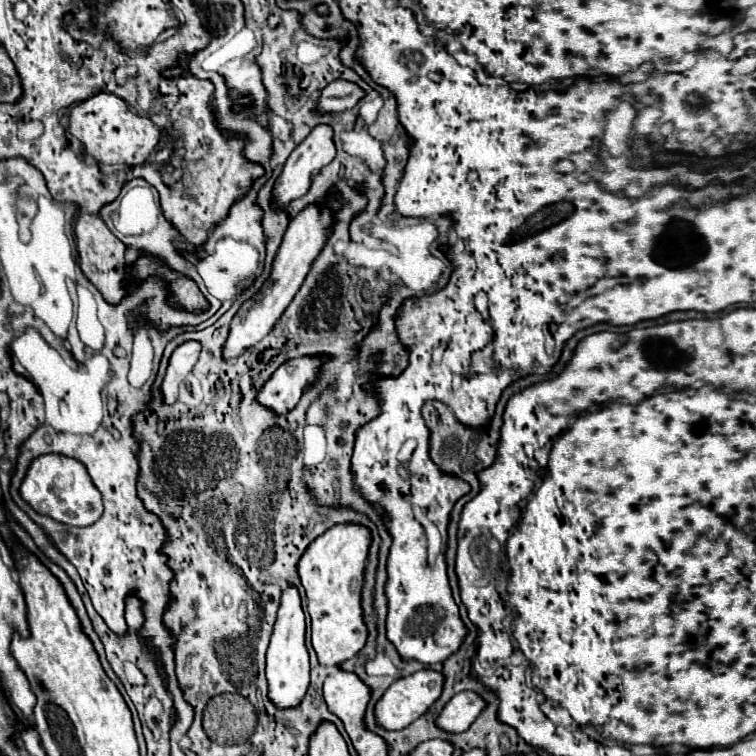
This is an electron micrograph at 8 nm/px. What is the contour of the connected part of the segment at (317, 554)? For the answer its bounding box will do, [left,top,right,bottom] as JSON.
[298,525,370,665]

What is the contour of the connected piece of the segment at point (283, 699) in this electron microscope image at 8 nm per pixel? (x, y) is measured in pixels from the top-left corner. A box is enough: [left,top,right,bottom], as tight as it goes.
[266,587,310,709]

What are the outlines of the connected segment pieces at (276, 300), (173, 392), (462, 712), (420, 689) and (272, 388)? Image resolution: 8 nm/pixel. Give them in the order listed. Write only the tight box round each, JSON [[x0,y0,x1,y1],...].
[[222,205,334,361],[162,341,202,405],[436,691,484,733],[374,669,444,731],[258,357,320,415]]

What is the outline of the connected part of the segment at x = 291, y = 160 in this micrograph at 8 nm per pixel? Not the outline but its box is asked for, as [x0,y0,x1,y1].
[272,125,336,211]

